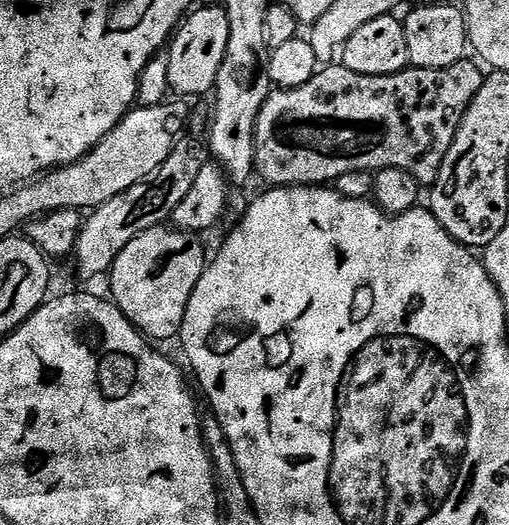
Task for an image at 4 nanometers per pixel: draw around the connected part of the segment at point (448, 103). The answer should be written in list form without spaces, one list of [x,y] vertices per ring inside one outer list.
[[[470,58],[443,68],[411,66],[387,76],[356,74],[341,66],[326,66],[304,86],[271,91],[256,118],[254,170],[257,179],[267,180],[267,185],[275,188],[330,186],[338,181],[340,174],[395,168],[408,170],[419,185],[433,186],[456,138],[456,130],[460,130],[464,114],[476,90],[480,90],[484,79],[481,70]]]

